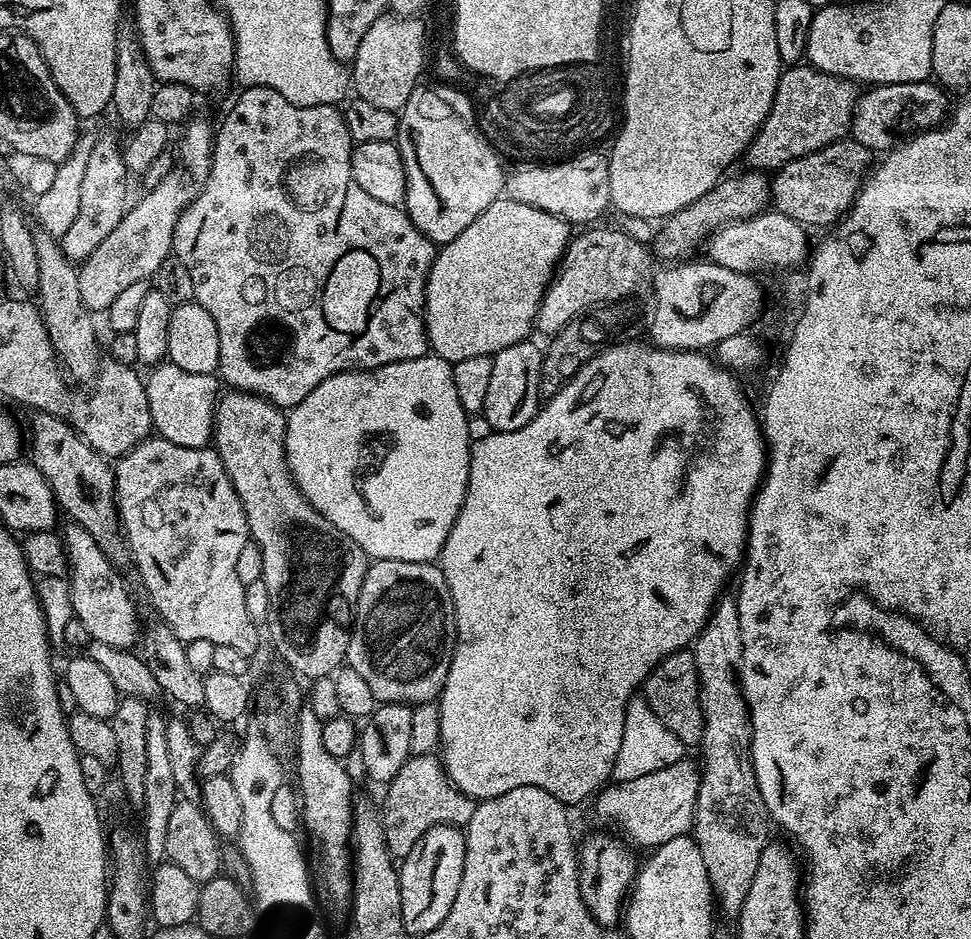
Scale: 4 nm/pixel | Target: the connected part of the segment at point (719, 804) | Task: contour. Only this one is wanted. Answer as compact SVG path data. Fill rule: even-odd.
M721 598L690 648L698 670L704 719L698 745L704 764L702 760L699 765L700 785L691 835L702 854L702 862L706 862L715 907L732 918L739 917L742 902L746 902L746 894L750 894L750 882L754 882L754 873L758 871L762 850L770 843L770 817L752 770L752 723L738 679L737 665L743 645L735 599Z

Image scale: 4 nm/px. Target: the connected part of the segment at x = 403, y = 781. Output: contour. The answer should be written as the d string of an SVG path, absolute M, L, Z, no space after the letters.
M431 754L426 756L410 755L408 761L394 774L392 780L387 781L388 793L384 796L384 808L382 804L382 823L384 826L384 837L388 843L388 853L394 858L403 858L410 854L410 850L430 830L439 824L455 824L466 826L474 814L477 801L471 796L462 794L448 780L448 775L444 773L444 765L440 763L439 755Z

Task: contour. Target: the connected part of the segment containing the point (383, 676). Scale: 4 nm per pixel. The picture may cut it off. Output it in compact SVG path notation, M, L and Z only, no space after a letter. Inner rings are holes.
M372 560L369 563L352 614L346 664L358 670L358 675L370 686L376 701L409 706L435 701L444 689L456 641L454 602L446 586L444 571L439 566L432 562L397 560Z

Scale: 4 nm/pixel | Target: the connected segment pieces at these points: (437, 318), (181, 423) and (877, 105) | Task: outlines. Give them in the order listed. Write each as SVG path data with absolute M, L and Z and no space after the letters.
M501 198L486 206L486 210L482 210L482 214L478 214L458 238L437 251L432 261L424 295L424 328L428 331L429 349L444 360L457 364L462 358L493 357L506 350L506 346L529 339L544 292L552 283L573 235L567 220L546 210L526 206L526 202Z
M171 362L155 365L152 372L144 380L146 402L150 402L150 418L153 429L159 439L174 442L174 446L190 446L191 448L207 448L213 443L212 424L216 420L216 392L217 377L213 374L190 374L182 370L182 366L174 366Z
M931 79L901 84L878 84L869 87L865 92L868 93L865 96L863 93L857 99L852 111L850 136L873 154L884 154L895 148L901 139L900 132L911 133L912 124L917 124L917 129L920 130L939 128L950 112L949 93Z

